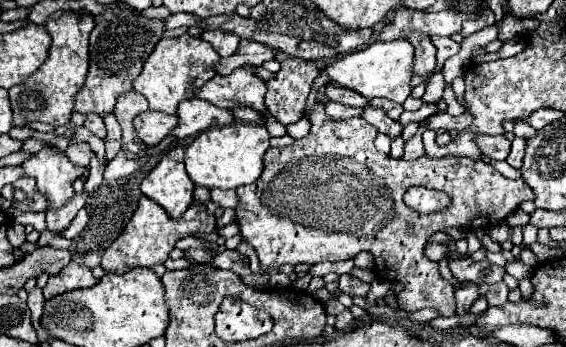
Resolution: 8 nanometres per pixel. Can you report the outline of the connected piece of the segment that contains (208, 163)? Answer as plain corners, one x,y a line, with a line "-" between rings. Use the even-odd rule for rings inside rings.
236,121
202,131
186,149
184,163
190,179
208,189
236,189
254,183
262,173
262,157
270,147
270,135
262,123

